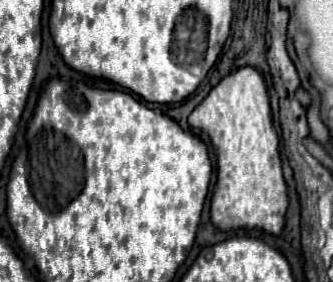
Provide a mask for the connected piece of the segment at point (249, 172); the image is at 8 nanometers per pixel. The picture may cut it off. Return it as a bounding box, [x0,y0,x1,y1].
[189,67,287,235]

